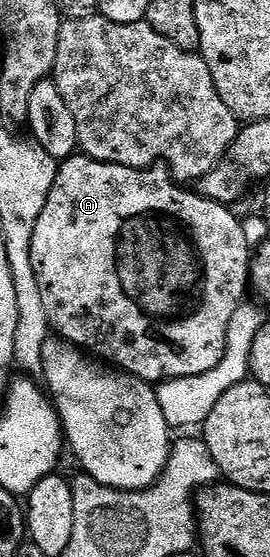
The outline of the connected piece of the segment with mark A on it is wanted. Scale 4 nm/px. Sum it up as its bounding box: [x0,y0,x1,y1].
[33,155,253,383]

